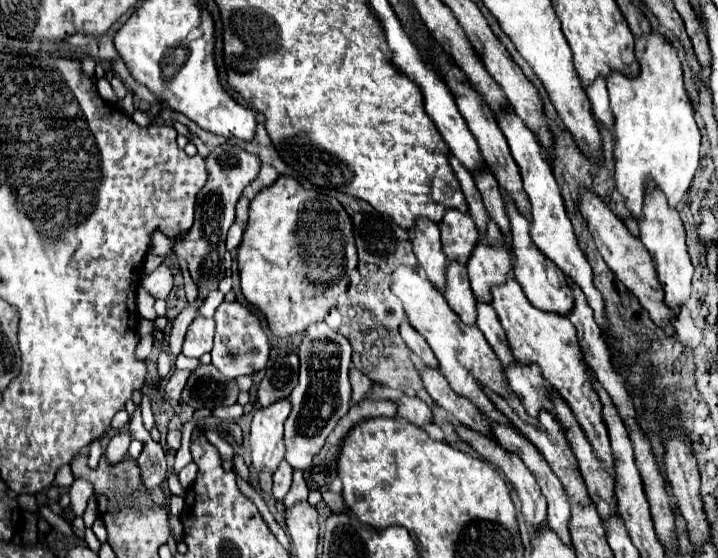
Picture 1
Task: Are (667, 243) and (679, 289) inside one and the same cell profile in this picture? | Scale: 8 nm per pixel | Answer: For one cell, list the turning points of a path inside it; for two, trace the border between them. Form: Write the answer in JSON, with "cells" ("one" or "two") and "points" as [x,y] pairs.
{"cells":"one","points":[[670,266]]}

